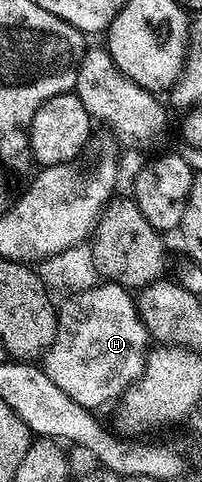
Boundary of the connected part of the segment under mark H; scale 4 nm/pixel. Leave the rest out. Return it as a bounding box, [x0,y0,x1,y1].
[43,281,151,410]

